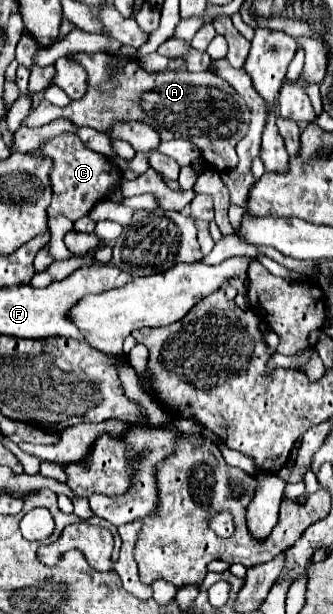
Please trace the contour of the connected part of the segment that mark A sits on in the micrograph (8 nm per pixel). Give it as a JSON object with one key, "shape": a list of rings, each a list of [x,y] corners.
{"shape":[[[77,52],[75,58],[79,58],[83,68],[87,68],[91,90],[81,100],[69,102],[65,108],[57,108],[51,106],[51,102],[41,100],[41,104],[33,108],[31,114],[23,120],[25,126],[39,128],[49,124],[51,120],[67,118],[79,128],[89,126],[99,132],[107,132],[111,124],[117,120],[139,120],[155,128],[161,140],[173,140],[173,138],[189,140],[199,148],[205,164],[209,168],[215,168],[217,172],[227,172],[237,166],[239,158],[235,146],[249,130],[251,112],[247,110],[243,98],[225,80],[221,80],[209,70],[199,74],[191,74],[187,70],[181,72],[163,70],[147,74],[135,60],[131,60],[117,74],[119,86],[111,92],[99,92],[97,84],[107,78],[107,64],[113,62],[113,58],[103,52],[95,54]]]}

